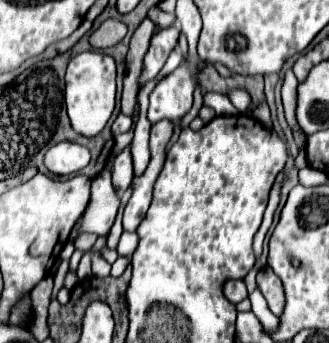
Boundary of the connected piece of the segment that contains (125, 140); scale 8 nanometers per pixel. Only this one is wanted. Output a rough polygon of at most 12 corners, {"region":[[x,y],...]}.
{"region":[[136,112],[132,116],[132,128],[114,138],[113,152],[120,154],[131,143],[136,125]]}

